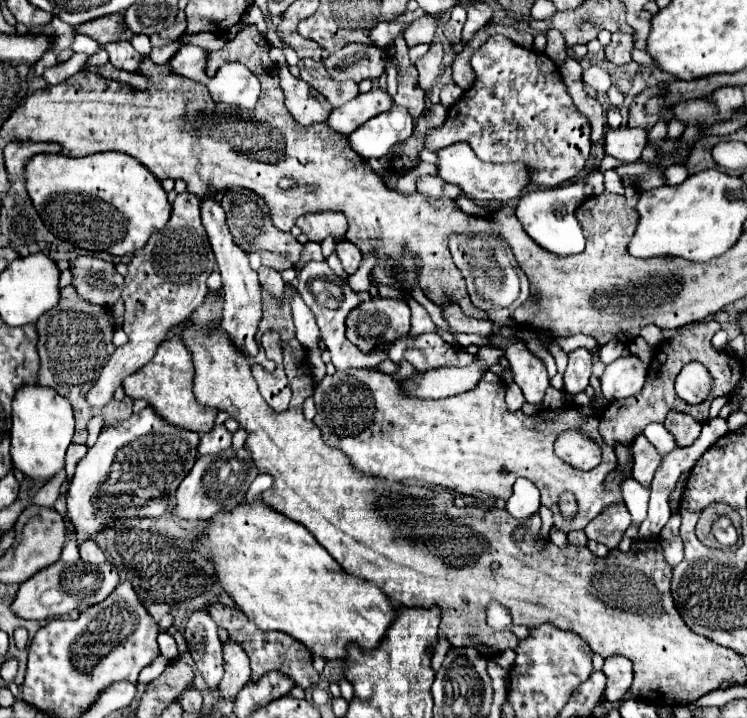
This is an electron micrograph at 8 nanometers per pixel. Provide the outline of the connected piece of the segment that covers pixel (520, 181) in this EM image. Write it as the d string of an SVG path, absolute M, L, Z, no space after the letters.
M464 142L452 144L448 148L442 148L438 152L438 176L450 184L458 184L466 196L470 196L472 200L480 200L480 202L508 202L512 198L518 198L522 194L522 190L530 184L530 174L528 174L528 166L520 164L520 162L512 162L512 164L488 164L478 160L478 156L472 152L472 148Z

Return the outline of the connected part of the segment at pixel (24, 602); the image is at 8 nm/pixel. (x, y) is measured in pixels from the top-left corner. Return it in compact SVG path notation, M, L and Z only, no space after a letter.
M58 560L52 566L36 572L30 580L26 580L20 586L16 600L12 604L12 612L16 616L28 618L28 620L48 620L54 616L62 616L76 608L94 606L94 604L102 602L104 598L108 598L112 594L118 580L120 580L118 568L110 560L104 564L94 564L94 566L84 564L82 560L78 560L74 564Z

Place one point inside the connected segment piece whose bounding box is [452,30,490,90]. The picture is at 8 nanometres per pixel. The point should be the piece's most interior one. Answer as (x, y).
(462, 70)

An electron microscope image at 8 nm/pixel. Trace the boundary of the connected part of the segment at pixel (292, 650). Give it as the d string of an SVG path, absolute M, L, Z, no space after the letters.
M214 604L214 606L208 608L208 612L216 620L216 624L226 628L228 634L246 650L246 654L250 658L250 666L252 666L252 680L260 680L260 676L268 674L270 670L276 670L276 672L282 672L284 676L288 676L290 680L294 680L294 684L304 688L304 690L316 686L320 674L312 668L312 658L314 656L296 638L292 638L288 634L268 634L268 632L256 628L256 624L252 624L248 620L248 616L244 616L244 612L240 612L238 608L228 608L228 606L222 606L222 604Z

